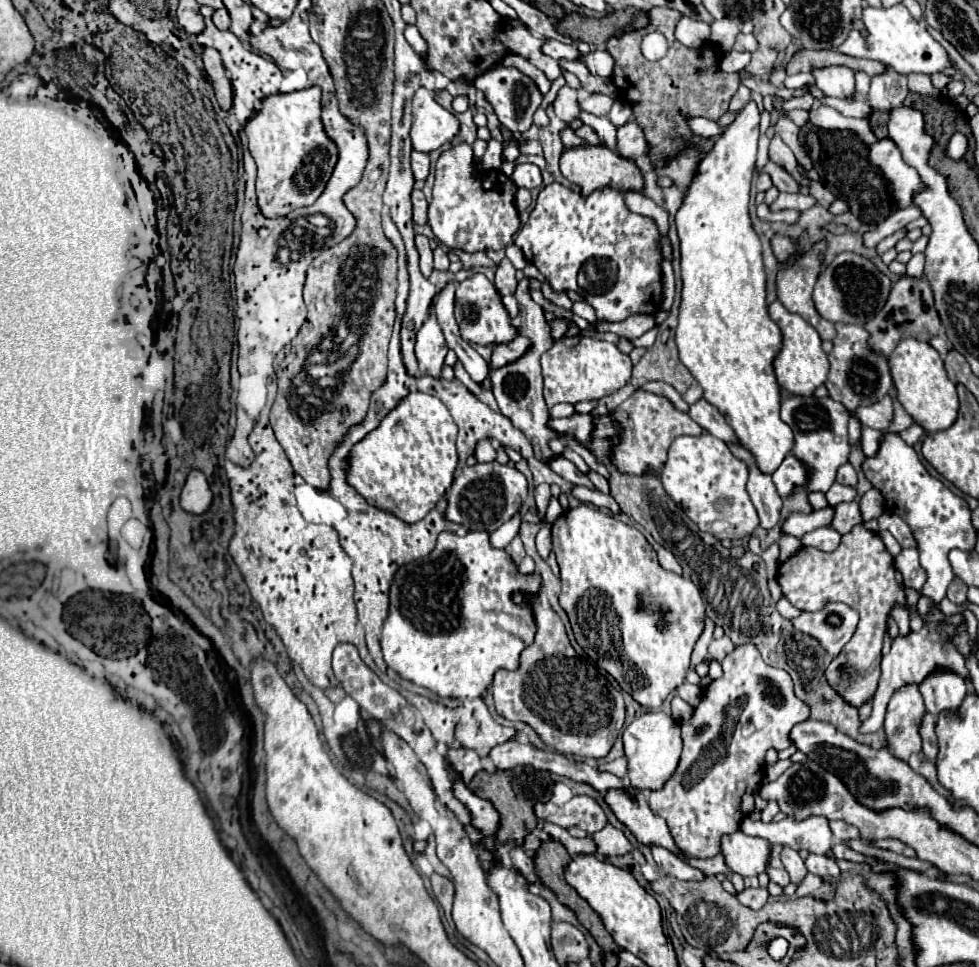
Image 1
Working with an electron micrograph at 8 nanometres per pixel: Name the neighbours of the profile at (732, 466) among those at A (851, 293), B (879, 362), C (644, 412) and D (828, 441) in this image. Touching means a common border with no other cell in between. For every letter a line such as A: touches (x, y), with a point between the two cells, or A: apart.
A: apart
B: apart
C: touches (673, 442)
D: apart

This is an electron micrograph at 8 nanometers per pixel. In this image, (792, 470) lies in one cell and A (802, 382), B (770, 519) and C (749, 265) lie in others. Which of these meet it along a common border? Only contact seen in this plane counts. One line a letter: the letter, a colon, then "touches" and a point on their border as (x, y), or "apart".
A: apart
B: touches (775, 486)
C: touches (780, 463)

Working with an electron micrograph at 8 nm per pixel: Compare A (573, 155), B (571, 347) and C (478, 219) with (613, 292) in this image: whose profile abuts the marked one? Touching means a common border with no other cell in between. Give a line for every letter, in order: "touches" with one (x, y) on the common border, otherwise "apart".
A: touches (596, 189)
B: apart
C: touches (515, 234)

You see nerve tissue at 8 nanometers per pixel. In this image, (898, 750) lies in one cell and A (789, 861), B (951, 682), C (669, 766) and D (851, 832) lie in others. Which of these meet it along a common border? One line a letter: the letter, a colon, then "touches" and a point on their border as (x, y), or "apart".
A: apart
B: touches (922, 698)
C: apart
D: apart

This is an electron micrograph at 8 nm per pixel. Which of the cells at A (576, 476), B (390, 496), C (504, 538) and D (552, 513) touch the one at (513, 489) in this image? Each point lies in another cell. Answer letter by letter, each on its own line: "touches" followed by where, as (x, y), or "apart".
A: apart
B: touches (452, 482)
C: touches (505, 522)
D: apart

